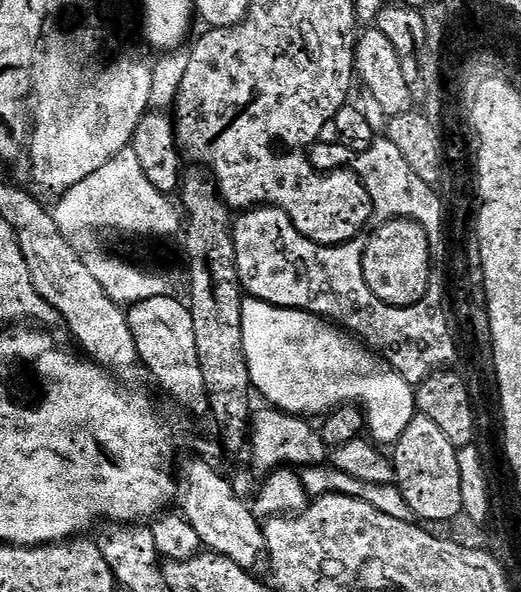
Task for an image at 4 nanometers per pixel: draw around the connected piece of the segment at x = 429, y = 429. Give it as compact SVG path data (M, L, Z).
M417 415L406 426L402 438L394 445L394 451L390 459L396 467L397 488L402 490L402 498L414 510L417 521L433 520L440 524L443 520L452 522L463 513L462 483L459 477L458 452L442 434L442 429L438 427L438 422L430 418Z

